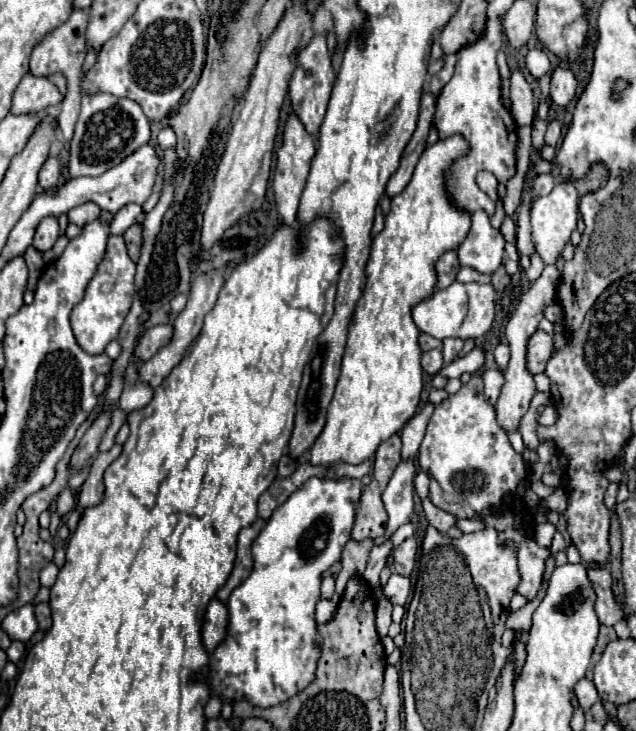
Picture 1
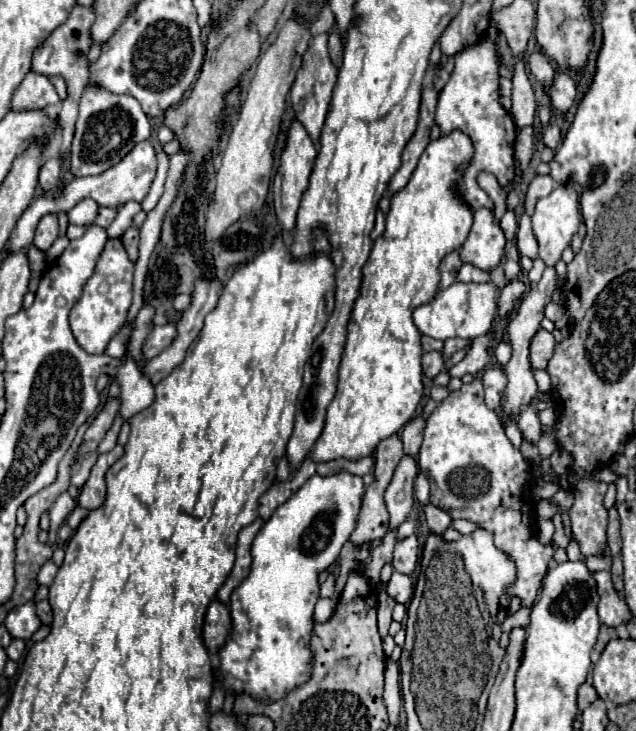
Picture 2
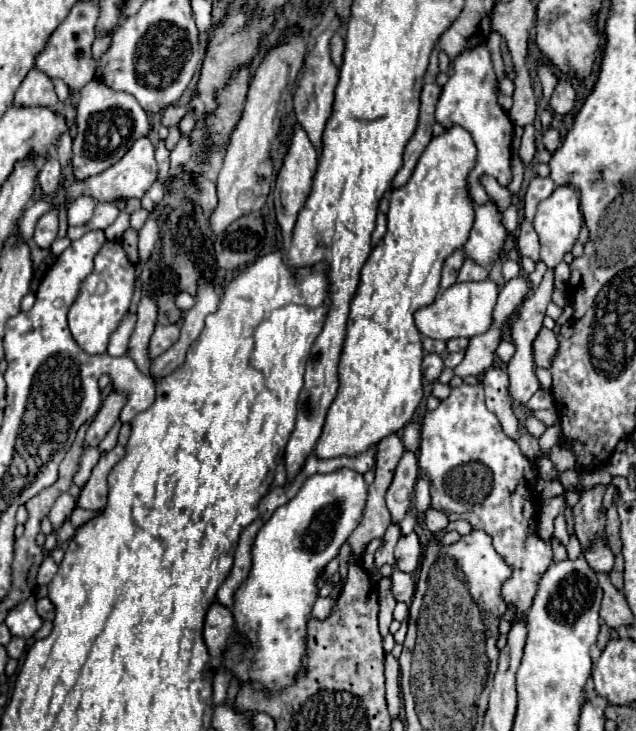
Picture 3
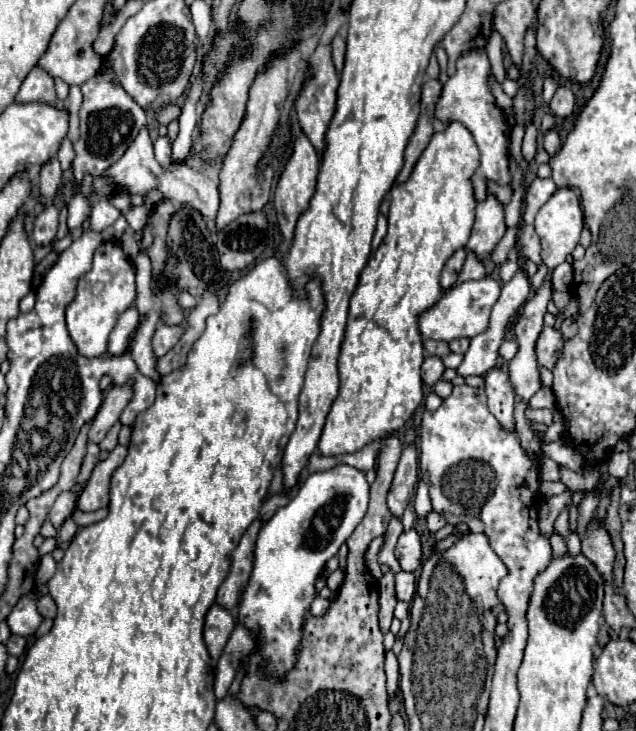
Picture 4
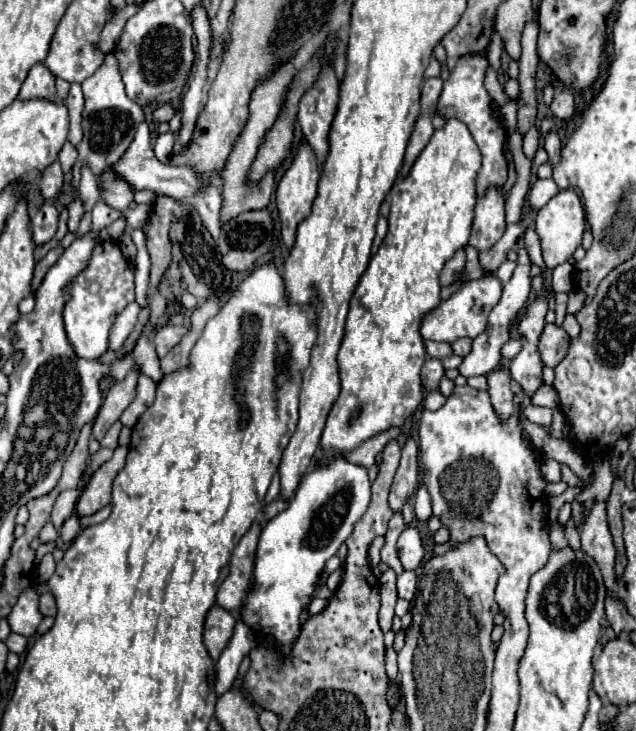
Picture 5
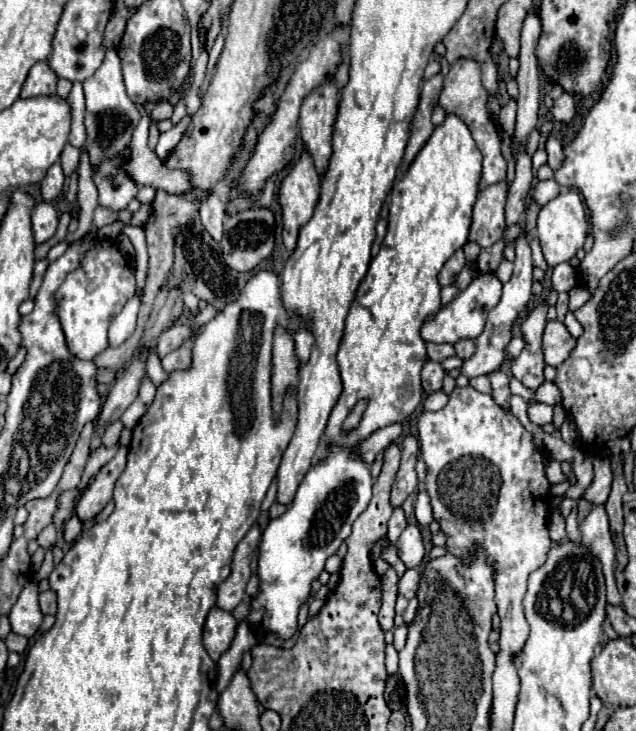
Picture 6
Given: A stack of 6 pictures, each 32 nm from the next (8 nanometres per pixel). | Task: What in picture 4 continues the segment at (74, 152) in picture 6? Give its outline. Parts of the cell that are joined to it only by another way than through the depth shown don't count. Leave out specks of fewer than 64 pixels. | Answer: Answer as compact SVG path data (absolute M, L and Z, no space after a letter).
M64 138L60 148L58 148L58 160L62 164L62 170L66 170L74 160L74 148L72 148L72 142L68 138Z

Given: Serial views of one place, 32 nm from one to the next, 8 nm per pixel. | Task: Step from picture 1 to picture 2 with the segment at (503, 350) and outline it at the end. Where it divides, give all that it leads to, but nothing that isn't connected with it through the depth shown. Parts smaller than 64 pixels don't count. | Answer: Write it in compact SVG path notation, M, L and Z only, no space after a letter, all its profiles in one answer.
M500 342L500 344L496 346L496 350L494 350L494 356L496 356L498 364L504 368L504 366L508 364L510 356L512 356L512 348L510 348L510 344L506 344L506 342Z

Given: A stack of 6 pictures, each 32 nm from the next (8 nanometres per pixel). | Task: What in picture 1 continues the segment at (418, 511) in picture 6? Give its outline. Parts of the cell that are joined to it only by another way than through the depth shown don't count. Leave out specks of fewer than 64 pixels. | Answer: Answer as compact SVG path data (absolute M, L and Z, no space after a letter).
M418 470L416 472L416 478L414 478L414 488L416 488L416 492L418 492L418 496L420 498L426 498L428 496L428 474L424 472L424 470Z

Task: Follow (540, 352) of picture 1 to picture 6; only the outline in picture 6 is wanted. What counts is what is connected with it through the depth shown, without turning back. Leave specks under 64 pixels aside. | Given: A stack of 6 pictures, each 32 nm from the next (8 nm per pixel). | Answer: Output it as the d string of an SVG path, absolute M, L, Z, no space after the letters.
M558 320L548 322L544 328L542 336L542 352L544 352L544 362L548 366L558 366L568 358L568 352L572 352L574 338L566 330L566 326Z

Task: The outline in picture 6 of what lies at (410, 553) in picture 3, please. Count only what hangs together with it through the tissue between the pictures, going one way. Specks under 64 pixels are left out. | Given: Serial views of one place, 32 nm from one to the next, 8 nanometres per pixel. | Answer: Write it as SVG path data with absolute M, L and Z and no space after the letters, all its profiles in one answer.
M408 524L406 530L400 534L398 542L398 556L406 564L406 568L418 568L424 558L424 544L420 538L420 530L416 524Z

